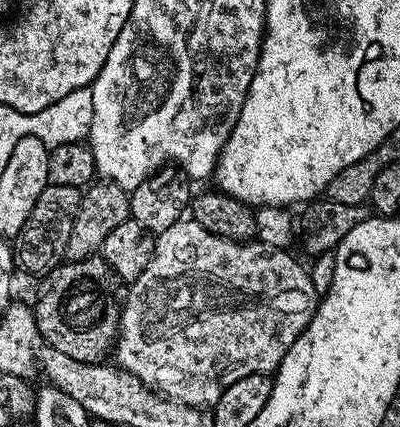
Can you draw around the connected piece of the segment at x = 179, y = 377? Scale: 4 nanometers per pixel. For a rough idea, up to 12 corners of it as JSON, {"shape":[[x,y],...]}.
{"shape":[[156,234],[116,364],[212,407],[319,304],[289,249]]}

